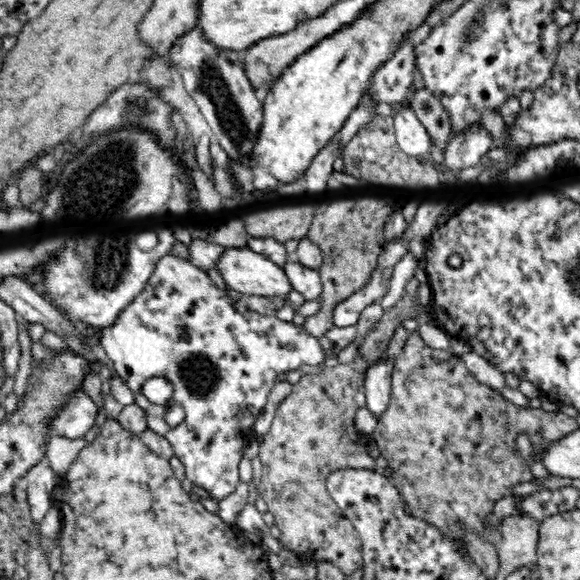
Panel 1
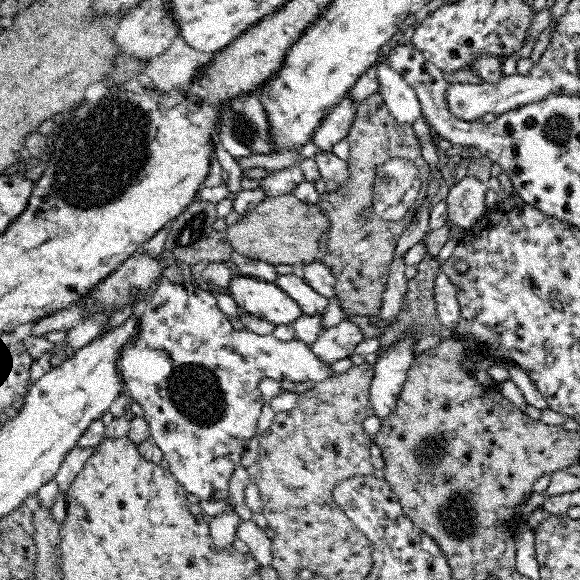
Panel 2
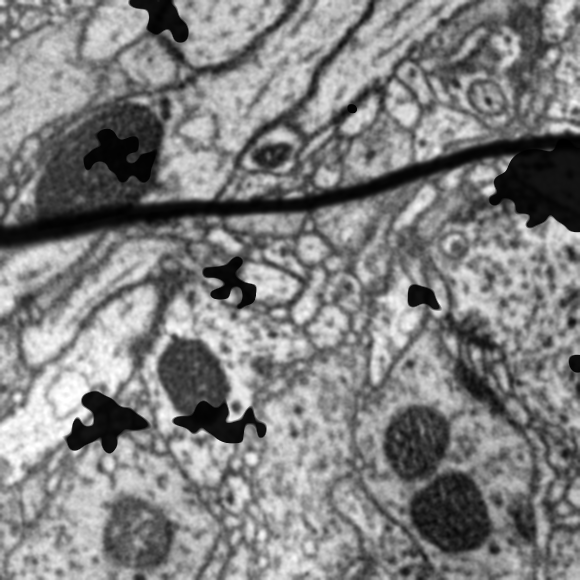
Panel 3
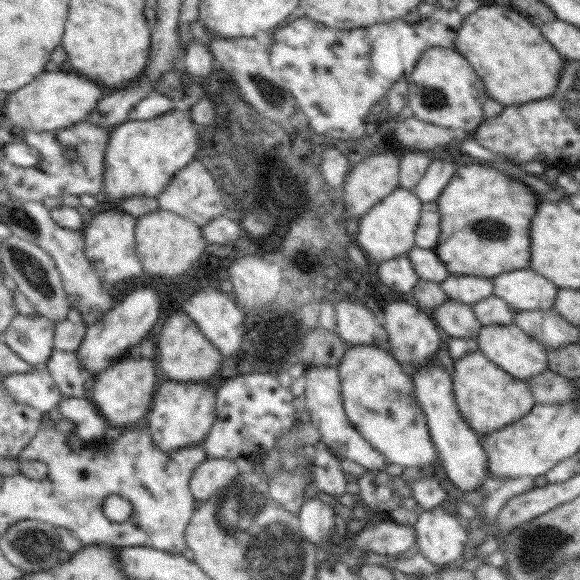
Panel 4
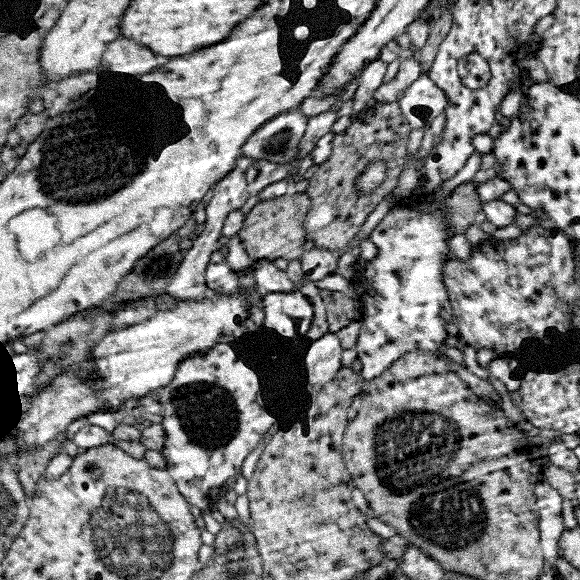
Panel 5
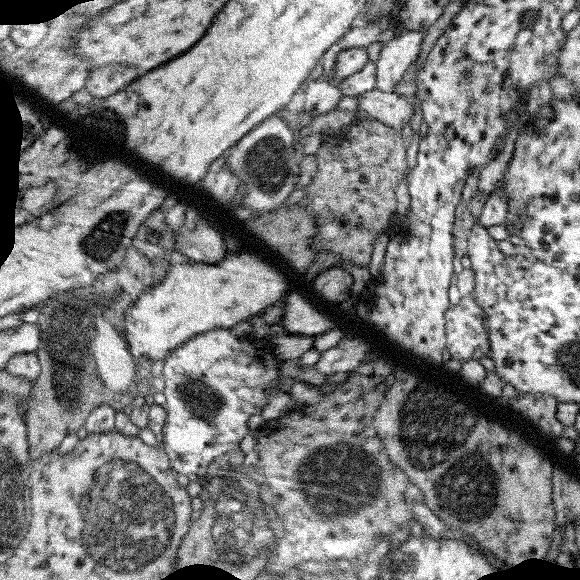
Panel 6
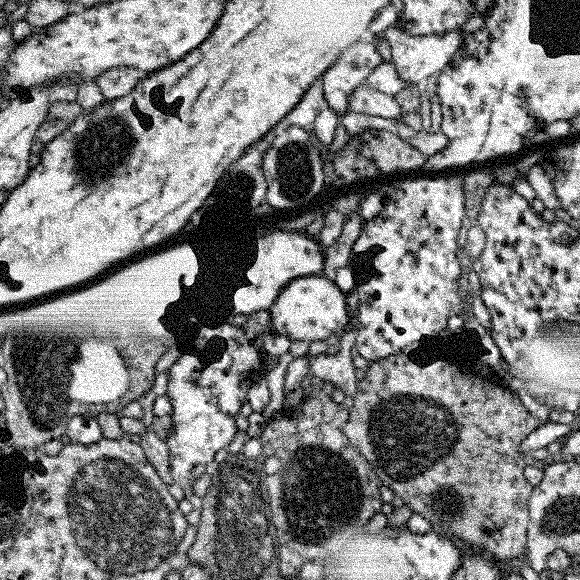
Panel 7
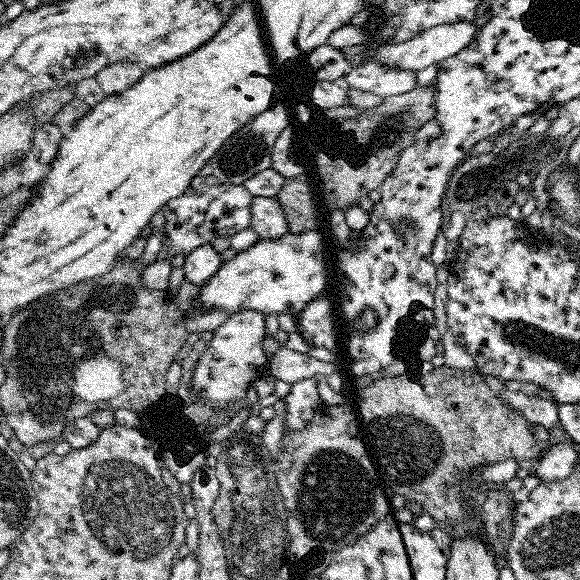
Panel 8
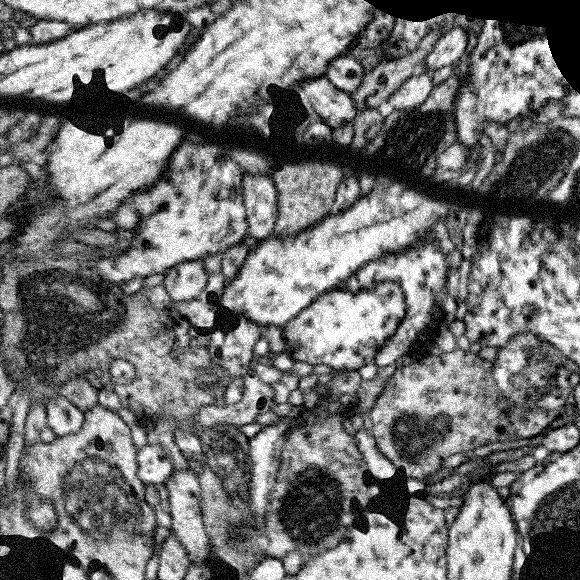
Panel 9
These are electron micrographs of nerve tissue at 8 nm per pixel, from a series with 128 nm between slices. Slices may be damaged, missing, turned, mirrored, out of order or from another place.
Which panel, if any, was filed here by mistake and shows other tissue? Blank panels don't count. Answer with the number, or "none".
4

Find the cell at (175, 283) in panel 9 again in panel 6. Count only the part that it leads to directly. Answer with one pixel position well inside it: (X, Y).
(198, 240)

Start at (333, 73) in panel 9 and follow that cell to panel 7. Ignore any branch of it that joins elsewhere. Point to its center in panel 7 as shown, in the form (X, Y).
(353, 71)

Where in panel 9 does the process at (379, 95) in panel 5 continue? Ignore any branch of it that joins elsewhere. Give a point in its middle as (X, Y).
(450, 48)

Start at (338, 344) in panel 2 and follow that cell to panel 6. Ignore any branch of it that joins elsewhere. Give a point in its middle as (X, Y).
(349, 356)

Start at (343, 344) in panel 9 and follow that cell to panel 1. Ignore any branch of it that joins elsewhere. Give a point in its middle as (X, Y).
(246, 270)

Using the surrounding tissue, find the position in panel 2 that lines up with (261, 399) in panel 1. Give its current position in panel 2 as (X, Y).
(259, 412)

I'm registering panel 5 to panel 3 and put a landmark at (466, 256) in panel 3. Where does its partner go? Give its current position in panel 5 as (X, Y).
(465, 278)

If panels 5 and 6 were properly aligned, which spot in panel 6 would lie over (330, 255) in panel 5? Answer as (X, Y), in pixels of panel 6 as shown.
(341, 284)

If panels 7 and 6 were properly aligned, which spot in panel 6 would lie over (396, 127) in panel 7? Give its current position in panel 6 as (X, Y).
(382, 121)

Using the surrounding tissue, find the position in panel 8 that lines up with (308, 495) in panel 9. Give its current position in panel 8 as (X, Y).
(323, 488)

